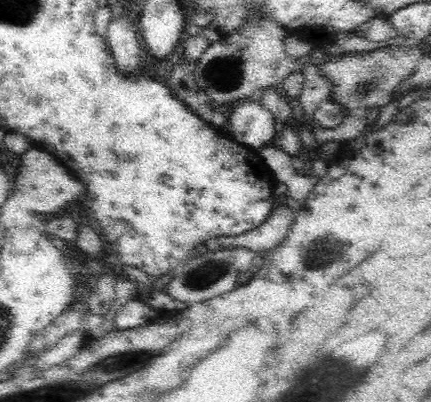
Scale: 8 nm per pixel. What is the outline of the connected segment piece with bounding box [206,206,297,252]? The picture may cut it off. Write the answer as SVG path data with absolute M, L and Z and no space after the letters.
M278 206L274 208L274 212L266 218L266 222L262 226L258 226L256 230L245 232L236 236L224 236L224 238L214 238L208 240L206 246L210 250L224 250L224 248L244 247L254 252L260 250L270 250L276 248L284 238L286 238L290 230L290 224L296 218L296 210L294 206Z

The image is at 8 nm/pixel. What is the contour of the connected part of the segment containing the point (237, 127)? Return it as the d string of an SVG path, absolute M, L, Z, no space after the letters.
M255 97L240 99L226 108L228 135L239 144L260 150L279 135L275 116Z

